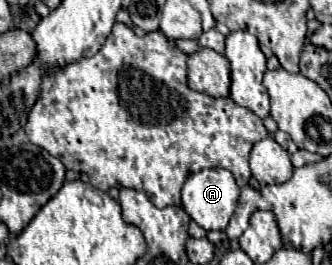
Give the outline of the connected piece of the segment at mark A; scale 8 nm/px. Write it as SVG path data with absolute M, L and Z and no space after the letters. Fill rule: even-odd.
M202 169L198 173L192 173L184 185L182 185L182 207L184 211L192 217L192 221L196 221L202 229L206 231L222 231L236 205L238 205L238 195L240 195L240 187L236 185L232 173L228 169Z

